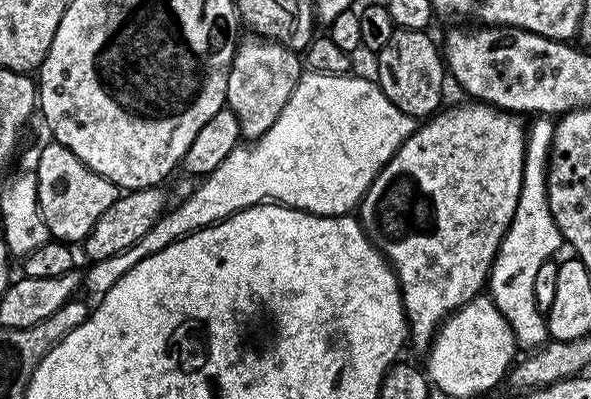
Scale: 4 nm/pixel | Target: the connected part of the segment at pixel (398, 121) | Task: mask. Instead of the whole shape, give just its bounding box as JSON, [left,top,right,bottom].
[83,73,418,296]

